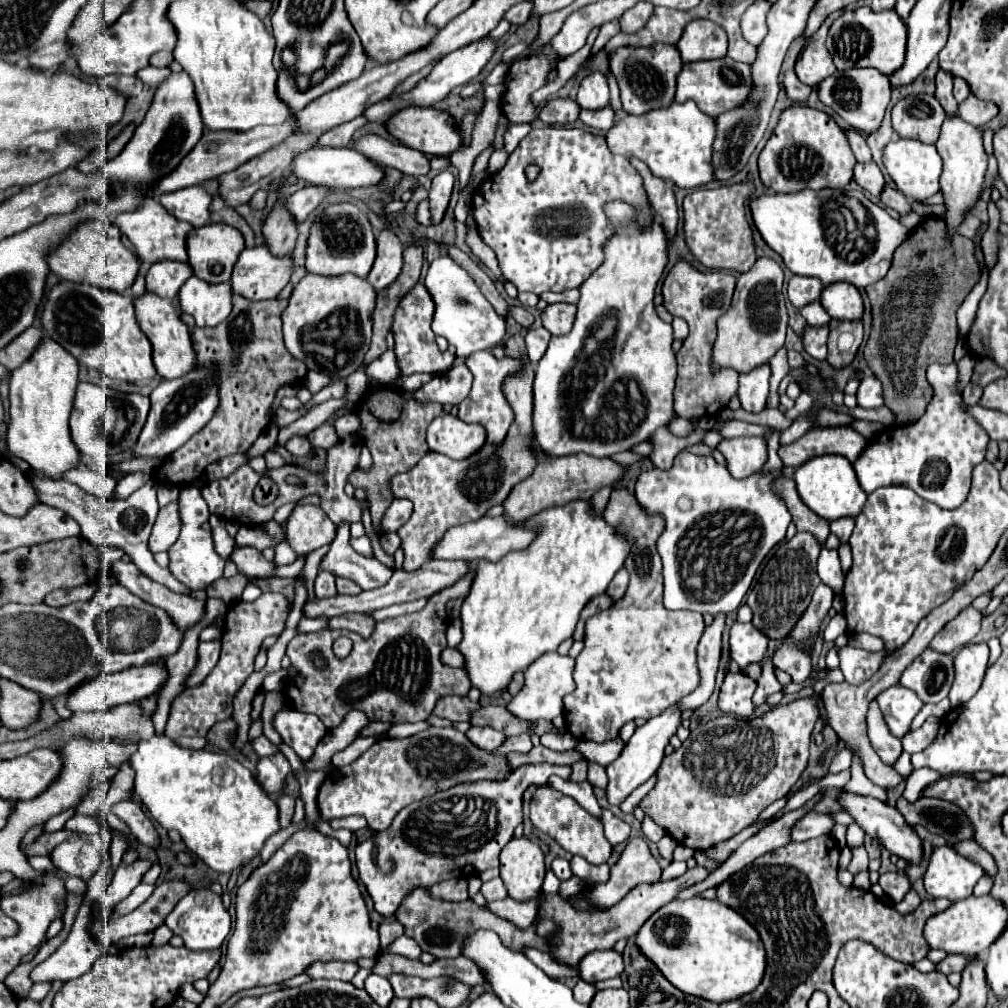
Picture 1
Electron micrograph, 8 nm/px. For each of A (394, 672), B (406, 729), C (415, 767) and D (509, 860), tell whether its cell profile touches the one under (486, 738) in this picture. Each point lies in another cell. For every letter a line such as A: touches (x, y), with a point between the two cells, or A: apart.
A: apart
B: apart
C: touches (474, 744)
D: apart

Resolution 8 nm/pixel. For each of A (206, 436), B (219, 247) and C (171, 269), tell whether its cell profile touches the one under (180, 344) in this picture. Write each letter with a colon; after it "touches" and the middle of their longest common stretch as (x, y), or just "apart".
A: touches (193, 347)
B: apart
C: touches (159, 295)

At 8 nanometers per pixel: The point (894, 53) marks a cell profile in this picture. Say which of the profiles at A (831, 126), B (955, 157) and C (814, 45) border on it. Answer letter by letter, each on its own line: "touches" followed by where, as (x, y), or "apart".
A: apart
B: apart
C: touches (825, 42)

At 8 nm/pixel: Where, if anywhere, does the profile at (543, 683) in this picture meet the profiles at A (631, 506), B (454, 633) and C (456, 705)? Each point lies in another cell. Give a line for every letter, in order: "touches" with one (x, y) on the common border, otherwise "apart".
A: touches (574, 688)
B: apart
C: apart

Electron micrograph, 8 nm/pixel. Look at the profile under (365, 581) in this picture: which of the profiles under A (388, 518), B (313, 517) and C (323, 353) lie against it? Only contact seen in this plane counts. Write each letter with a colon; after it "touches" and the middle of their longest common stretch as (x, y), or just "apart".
A: apart
B: touches (335, 536)
C: apart

